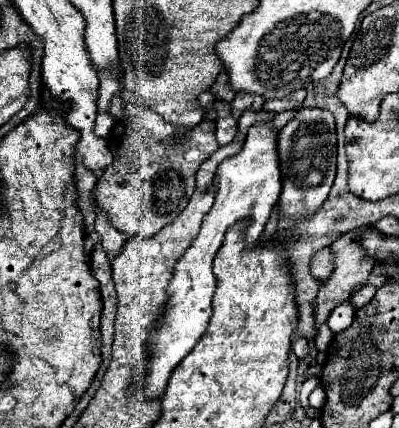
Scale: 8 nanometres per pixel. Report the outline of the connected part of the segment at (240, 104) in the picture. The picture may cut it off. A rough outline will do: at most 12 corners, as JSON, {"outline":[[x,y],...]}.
{"outline":[[237,94],[231,102],[231,114],[241,114],[251,108],[253,96]]}

